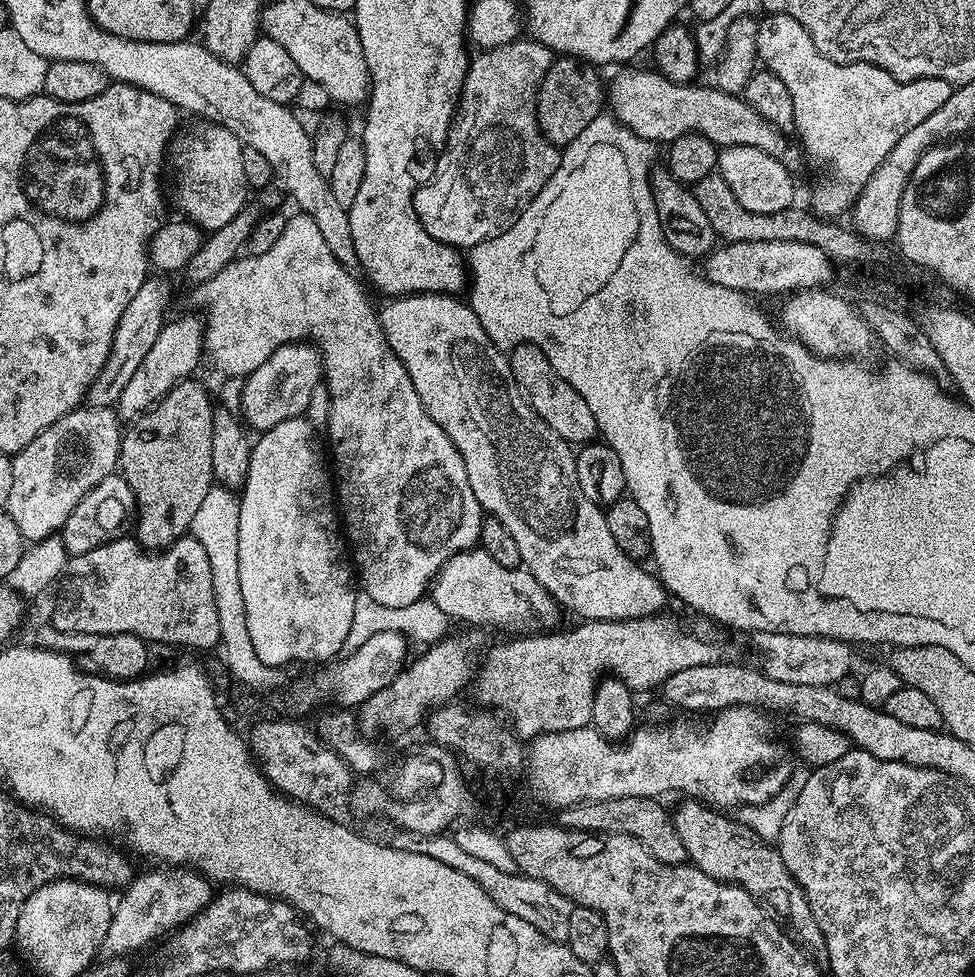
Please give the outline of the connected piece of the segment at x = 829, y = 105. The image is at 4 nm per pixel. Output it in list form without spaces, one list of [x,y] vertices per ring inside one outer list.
[[[768,14],[758,24],[758,48],[759,63],[767,71],[772,72],[790,90],[790,98],[794,102],[794,132],[802,145],[805,157],[817,160],[828,171],[828,180],[820,180],[816,189],[812,192],[811,211],[820,218],[840,218],[847,213],[856,197],[866,186],[870,174],[878,170],[878,166],[894,150],[894,146],[908,130],[914,130],[920,122],[930,118],[942,102],[950,98],[953,85],[948,84],[942,78],[922,78],[921,80],[896,80],[886,70],[882,70],[873,64],[835,64],[830,58],[826,58],[810,42],[810,34],[802,26],[802,22],[795,20],[793,16],[777,16]]]

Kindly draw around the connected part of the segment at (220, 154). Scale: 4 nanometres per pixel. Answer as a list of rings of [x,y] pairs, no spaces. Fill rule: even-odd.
[[[209,123],[203,132],[206,138],[202,138],[202,142],[183,145],[184,157],[176,176],[176,204],[193,224],[214,233],[244,211],[244,199],[250,195],[250,189],[242,171],[240,139],[220,124]]]

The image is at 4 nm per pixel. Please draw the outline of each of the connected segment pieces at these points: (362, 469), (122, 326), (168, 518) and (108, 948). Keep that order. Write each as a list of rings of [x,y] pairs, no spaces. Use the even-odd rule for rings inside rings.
[[[303,214],[295,215],[288,216],[288,221],[278,242],[274,242],[274,246],[270,246],[270,250],[266,250],[266,254],[241,255],[226,264],[218,274],[214,274],[214,278],[210,278],[205,284],[199,285],[195,289],[197,302],[204,304],[205,310],[208,311],[204,324],[203,351],[208,360],[212,359],[212,364],[218,371],[225,372],[228,376],[240,376],[239,378],[247,378],[254,368],[262,366],[262,362],[266,362],[266,358],[270,358],[270,354],[274,354],[274,350],[287,344],[307,342],[320,351],[320,359],[324,362],[322,380],[326,388],[328,384],[328,440],[332,443],[333,456],[331,452],[330,460],[334,465],[334,488],[338,493],[342,528],[350,541],[350,556],[354,561],[355,571],[358,573],[359,587],[366,594],[370,594],[370,598],[374,598],[374,602],[382,602],[382,606],[394,606],[395,608],[410,606],[414,602],[425,599],[432,581],[435,580],[441,566],[447,560],[454,558],[459,552],[469,552],[471,548],[480,544],[480,531],[483,530],[486,513],[481,508],[478,498],[474,498],[474,490],[470,490],[470,478],[466,478],[466,466],[462,462],[462,454],[458,454],[454,442],[450,442],[450,438],[444,433],[442,426],[438,426],[438,422],[434,422],[434,418],[430,418],[430,414],[422,406],[422,398],[418,398],[418,390],[414,390],[414,382],[410,382],[410,374],[406,374],[406,366],[402,366],[398,354],[394,354],[394,350],[390,350],[390,342],[386,342],[386,334],[382,334],[377,309],[374,304],[372,308],[367,294],[364,293],[365,285],[363,283],[360,285],[352,277],[355,275],[349,269],[344,268],[342,262],[338,262],[338,258],[334,258],[334,254],[330,252],[330,246],[326,246],[326,241],[322,238],[322,233],[314,222],[314,218]]]
[[[160,274],[149,275],[142,282],[142,290],[134,294],[130,306],[122,313],[118,322],[118,330],[112,343],[112,352],[108,355],[103,370],[94,378],[94,382],[88,388],[87,403],[93,408],[112,408],[117,403],[122,390],[126,387],[135,370],[146,358],[146,354],[153,349],[154,342],[158,341],[158,334],[166,323],[164,307],[172,300],[172,288],[167,284],[165,277]]]
[[[187,378],[176,383],[152,408],[131,421],[132,429],[123,433],[120,442],[119,475],[130,486],[136,499],[135,511],[140,512],[136,520],[135,539],[146,550],[163,550],[180,539],[191,529],[194,513],[202,506],[202,498],[214,487],[211,468],[211,429],[214,402],[208,392],[196,381]]]
[[[156,866],[153,869],[153,872],[144,872],[141,876],[139,873],[125,887],[129,888],[125,890],[124,897],[115,901],[110,930],[100,947],[105,957],[127,957],[127,952],[138,951],[155,936],[163,937],[177,926],[187,924],[214,899],[213,885],[201,873],[187,866]]]

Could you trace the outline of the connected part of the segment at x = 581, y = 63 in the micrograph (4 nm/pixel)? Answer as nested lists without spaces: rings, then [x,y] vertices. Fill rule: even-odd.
[[[557,55],[550,70],[540,83],[536,99],[536,117],[542,134],[551,144],[567,146],[594,122],[606,108],[606,84],[600,81],[595,67],[586,60],[577,60],[575,56]]]

